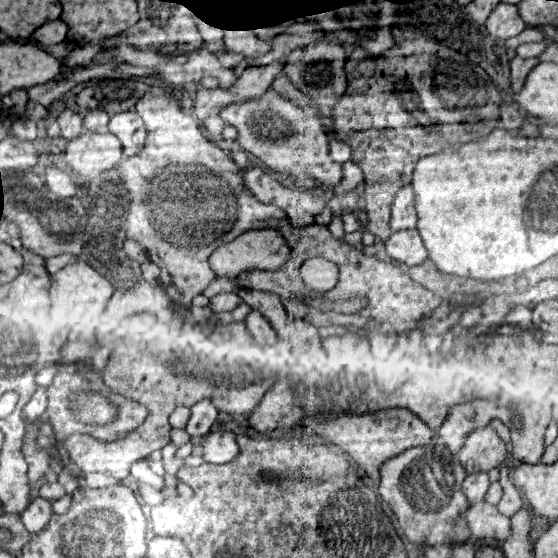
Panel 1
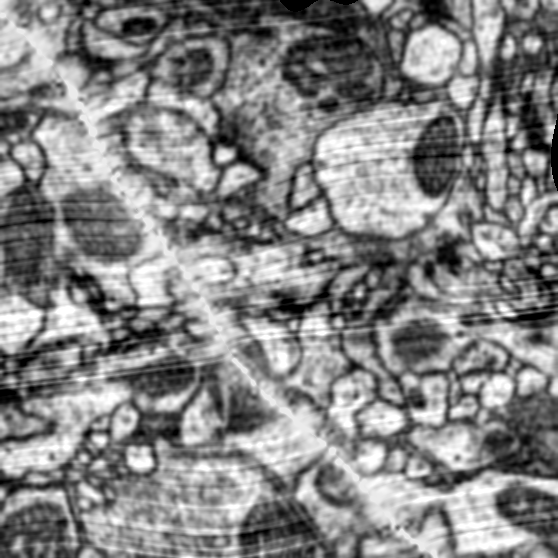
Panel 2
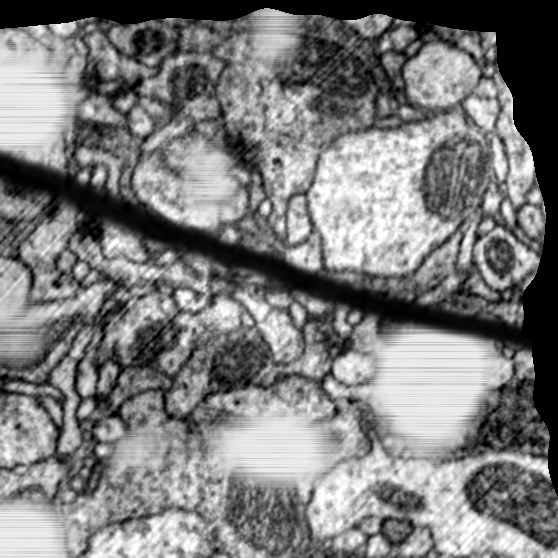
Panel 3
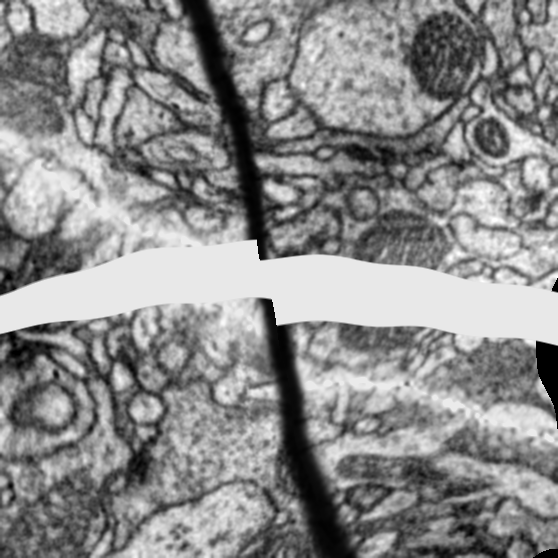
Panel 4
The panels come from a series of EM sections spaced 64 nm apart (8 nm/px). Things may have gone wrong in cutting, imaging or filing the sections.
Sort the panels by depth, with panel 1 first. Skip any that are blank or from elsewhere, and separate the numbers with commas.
1, 2, 3, 4

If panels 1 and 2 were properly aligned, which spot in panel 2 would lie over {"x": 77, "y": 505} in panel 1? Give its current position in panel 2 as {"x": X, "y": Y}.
{"x": 8, "y": 513}

